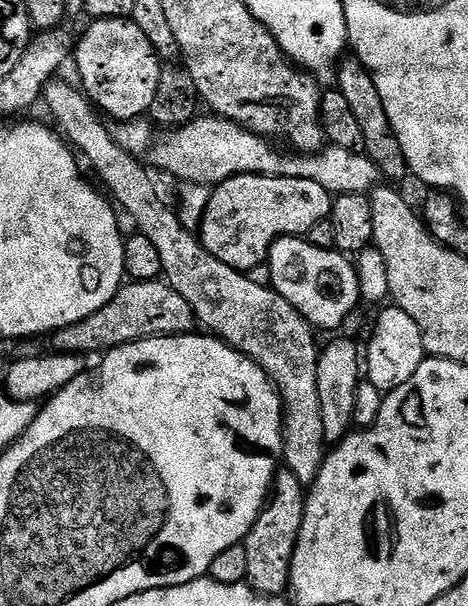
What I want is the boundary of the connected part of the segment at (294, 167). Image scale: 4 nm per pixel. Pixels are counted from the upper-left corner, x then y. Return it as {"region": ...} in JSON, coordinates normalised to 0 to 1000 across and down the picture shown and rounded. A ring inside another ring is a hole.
{"region":[[[457,186],[427,188],[391,210],[333,213],[321,195],[308,193],[248,201],[235,215],[241,233],[250,233],[267,252],[312,266],[333,284],[350,282],[391,302],[466,305],[509,289],[581,289],[677,299],[677,305],[720,323],[737,318],[784,322],[801,314],[814,295],[806,272],[797,272],[786,256],[746,252],[746,246],[705,239],[671,252],[594,249],[581,231],[526,216],[515,206]]]}

